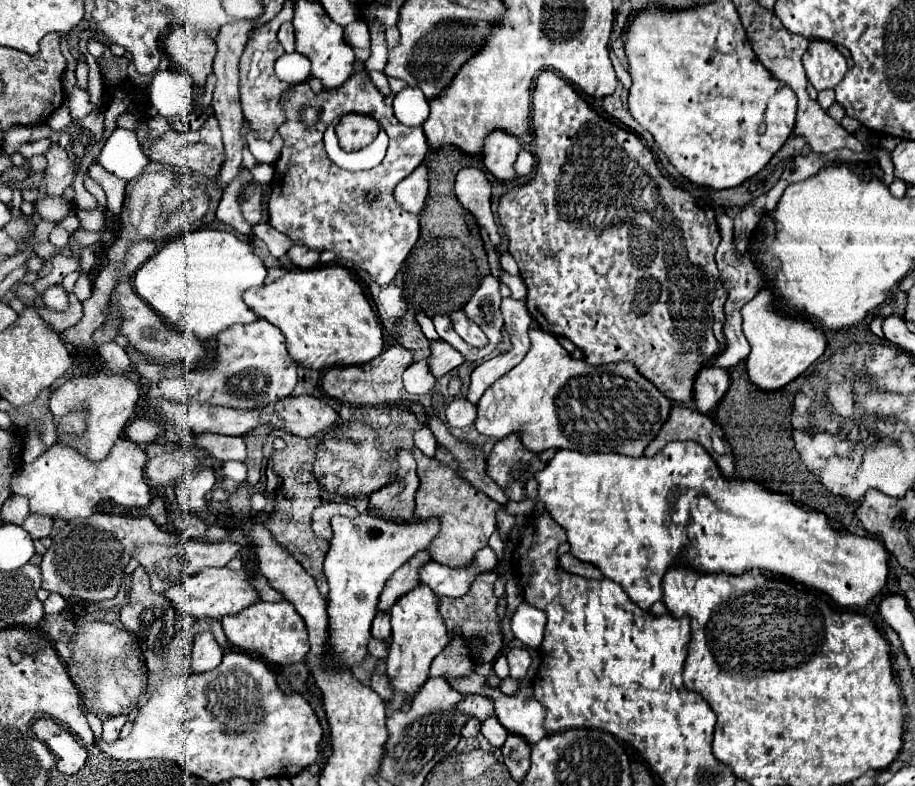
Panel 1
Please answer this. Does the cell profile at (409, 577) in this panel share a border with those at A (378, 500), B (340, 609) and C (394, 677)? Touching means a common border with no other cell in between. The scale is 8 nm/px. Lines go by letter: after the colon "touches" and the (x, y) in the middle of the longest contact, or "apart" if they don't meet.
A: apart
B: touches (394, 572)
C: touches (402, 595)

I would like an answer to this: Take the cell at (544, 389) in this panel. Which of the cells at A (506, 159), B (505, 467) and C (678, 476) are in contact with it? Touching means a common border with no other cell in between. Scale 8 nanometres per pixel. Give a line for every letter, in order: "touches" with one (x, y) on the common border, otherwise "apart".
A: apart
B: touches (521, 442)
C: touches (601, 452)

